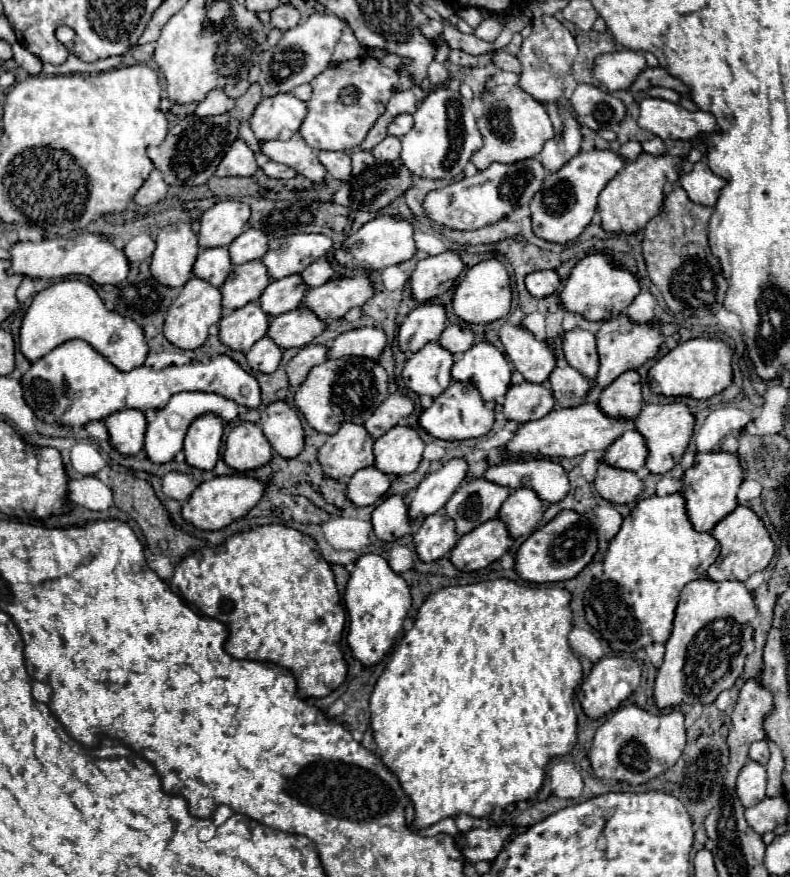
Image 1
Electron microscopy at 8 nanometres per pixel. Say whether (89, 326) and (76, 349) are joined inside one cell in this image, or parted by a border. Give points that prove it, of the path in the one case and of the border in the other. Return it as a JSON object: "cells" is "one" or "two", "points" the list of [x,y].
{"cells":"two","points":[[38,360],[66,341],[83,339],[88,345],[96,349],[98,353],[104,355],[113,365]]}

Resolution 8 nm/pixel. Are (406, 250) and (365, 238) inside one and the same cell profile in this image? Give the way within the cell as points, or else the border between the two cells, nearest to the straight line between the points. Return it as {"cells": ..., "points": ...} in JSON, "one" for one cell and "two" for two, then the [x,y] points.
{"cells":"one","points":[[369,241]]}

